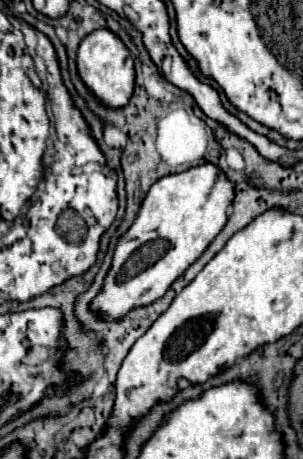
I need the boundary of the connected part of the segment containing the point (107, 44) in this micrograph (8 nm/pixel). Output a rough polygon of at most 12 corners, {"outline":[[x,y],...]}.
{"outline":[[108,29],[84,37],[76,59],[88,91],[122,109],[134,61]]}

